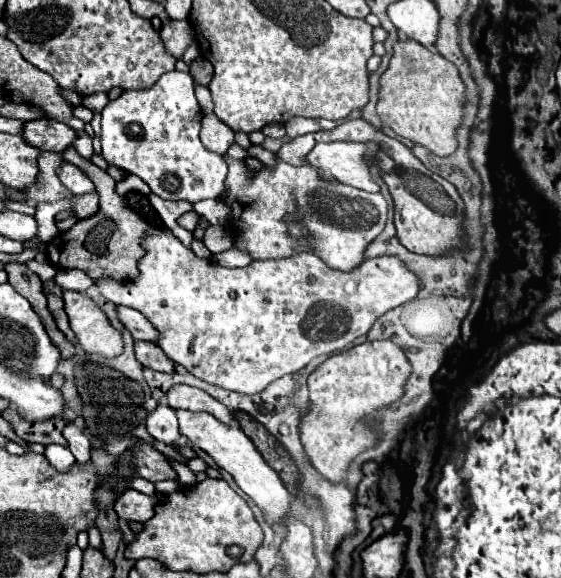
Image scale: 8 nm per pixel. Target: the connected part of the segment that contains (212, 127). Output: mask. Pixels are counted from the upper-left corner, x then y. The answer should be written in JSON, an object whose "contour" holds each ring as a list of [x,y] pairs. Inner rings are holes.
{"contour":[[[209,113],[201,121],[201,143],[207,151],[225,155],[227,149],[235,143],[235,133],[223,121],[219,121],[215,113]]]}

